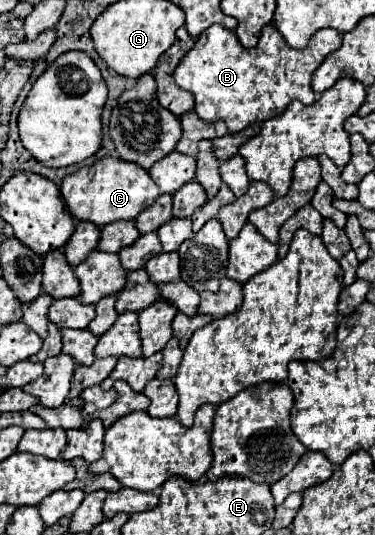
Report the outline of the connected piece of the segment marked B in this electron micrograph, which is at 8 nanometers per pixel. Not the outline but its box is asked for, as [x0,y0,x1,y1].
[174,23,342,133]

